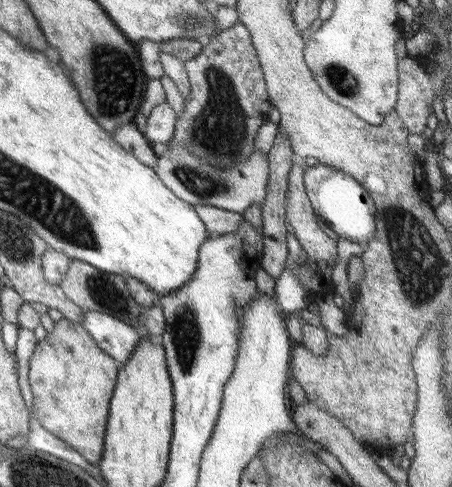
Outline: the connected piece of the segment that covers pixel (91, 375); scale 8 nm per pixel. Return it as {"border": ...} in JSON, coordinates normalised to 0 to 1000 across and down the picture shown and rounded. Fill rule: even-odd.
{"border":[[[150,655],[119,659],[115,682],[84,700],[66,739],[69,850],[212,959],[226,947],[246,817],[268,752],[217,710],[190,674]]]}

